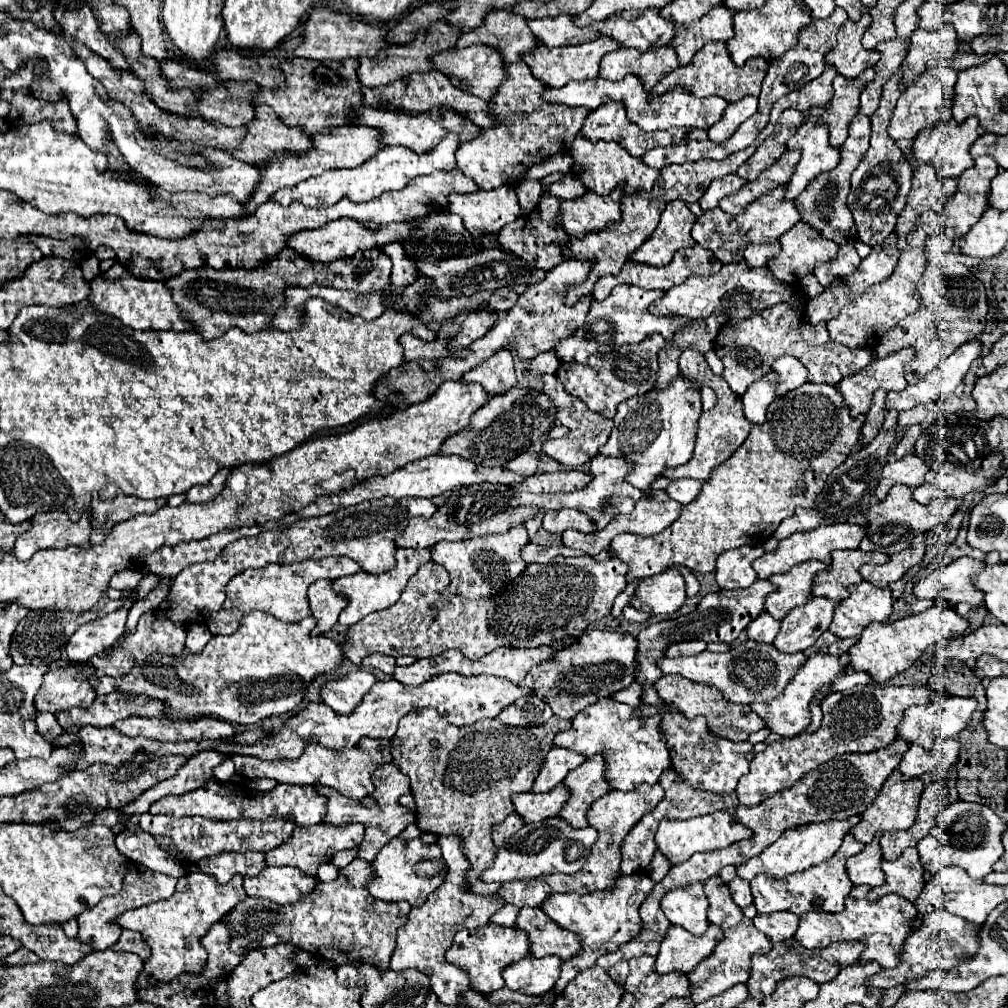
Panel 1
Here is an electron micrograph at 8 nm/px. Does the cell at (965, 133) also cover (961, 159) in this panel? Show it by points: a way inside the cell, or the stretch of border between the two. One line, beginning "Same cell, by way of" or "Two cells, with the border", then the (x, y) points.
Same cell, by way of (962, 146)

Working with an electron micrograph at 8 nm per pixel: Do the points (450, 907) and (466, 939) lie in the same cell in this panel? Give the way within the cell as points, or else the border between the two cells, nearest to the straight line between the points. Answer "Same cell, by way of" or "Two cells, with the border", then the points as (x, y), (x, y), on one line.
Two cells, with the border (470, 989), (467, 973), (458, 966), (449, 964), (445, 960), (445, 954), (452, 946), (454, 937), (461, 930), (482, 928), (490, 921)

